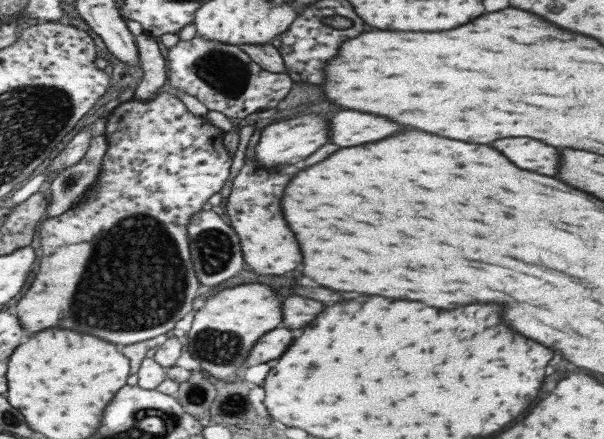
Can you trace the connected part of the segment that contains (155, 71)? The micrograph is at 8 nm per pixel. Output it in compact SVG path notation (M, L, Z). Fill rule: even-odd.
M142 33L135 36L138 63L142 69L142 79L134 89L132 98L149 100L160 89L166 88L167 77L164 76L164 59L158 43L150 35Z

